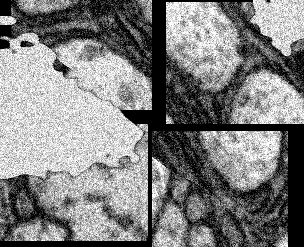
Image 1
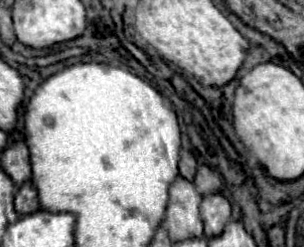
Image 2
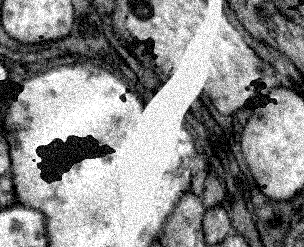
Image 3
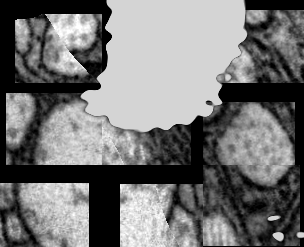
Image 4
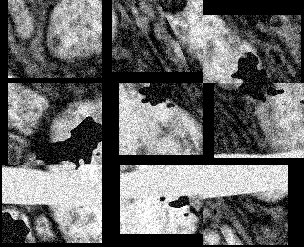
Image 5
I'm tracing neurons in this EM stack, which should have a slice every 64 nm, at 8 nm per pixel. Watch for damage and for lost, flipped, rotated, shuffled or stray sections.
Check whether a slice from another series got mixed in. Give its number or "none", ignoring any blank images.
none

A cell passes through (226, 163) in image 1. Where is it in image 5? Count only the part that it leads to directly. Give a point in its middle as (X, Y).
(294, 117)

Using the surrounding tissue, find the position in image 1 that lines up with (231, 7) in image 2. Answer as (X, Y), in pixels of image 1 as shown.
(235, 6)

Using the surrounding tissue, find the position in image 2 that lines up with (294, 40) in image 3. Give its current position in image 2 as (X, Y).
(291, 26)

